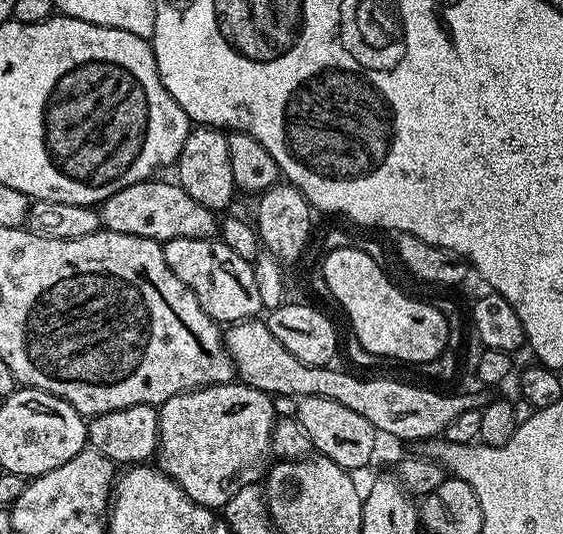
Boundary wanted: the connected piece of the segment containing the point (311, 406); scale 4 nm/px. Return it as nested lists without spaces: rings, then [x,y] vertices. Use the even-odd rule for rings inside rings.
[[[302,396],[296,401],[295,419],[313,443],[314,449],[320,455],[326,456],[341,468],[354,470],[361,468],[373,456],[377,448],[379,433],[377,429],[363,418],[363,414],[355,414],[355,410],[347,410],[347,406],[339,406],[339,402],[331,402],[331,398],[318,396]]]

